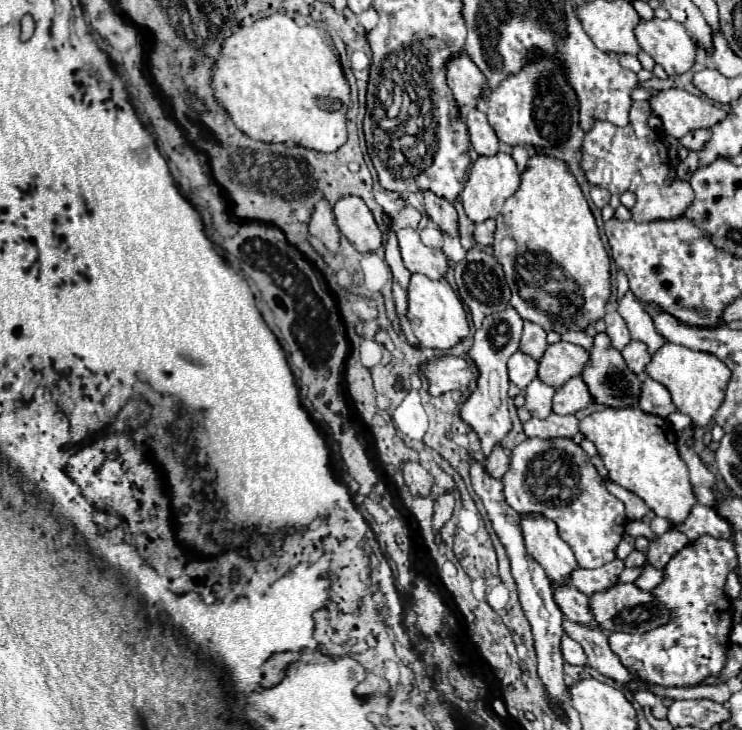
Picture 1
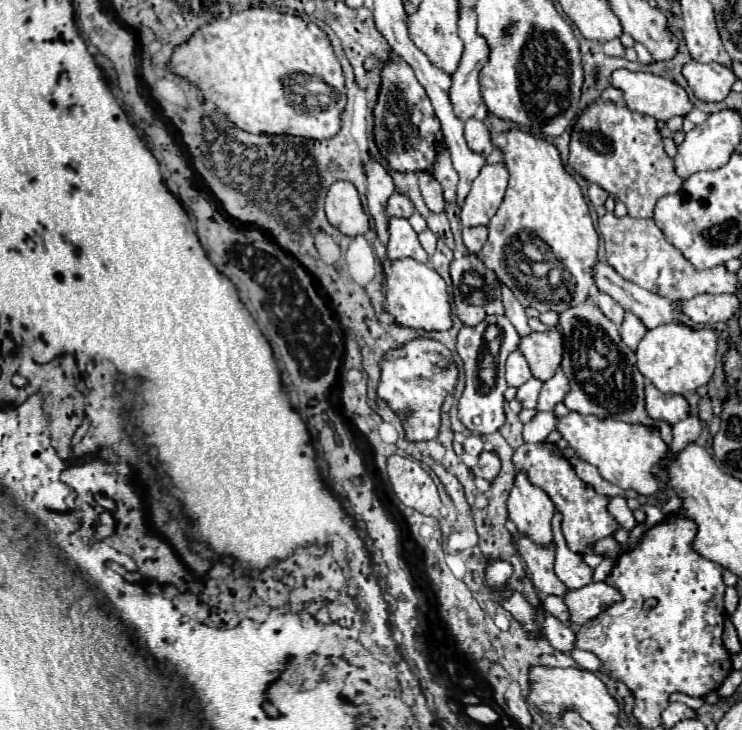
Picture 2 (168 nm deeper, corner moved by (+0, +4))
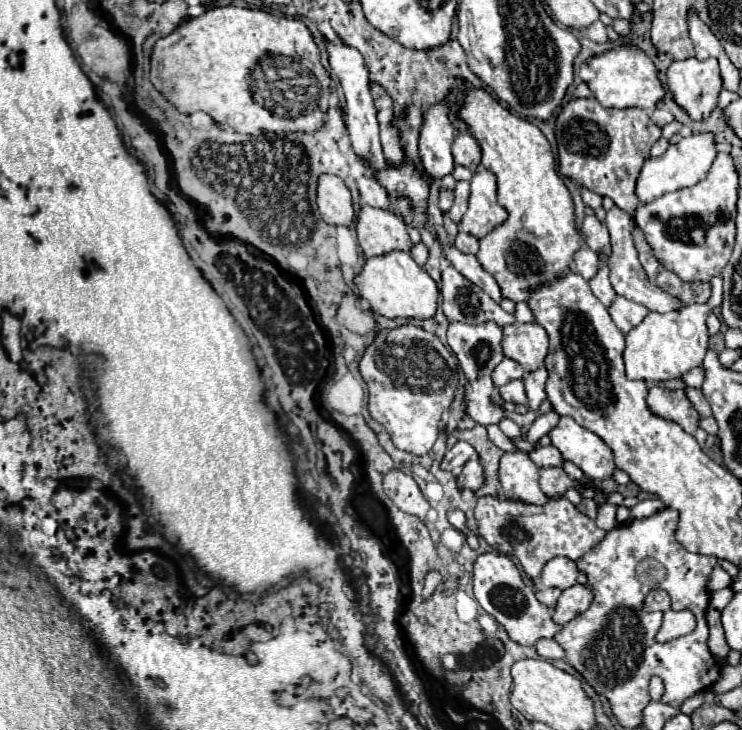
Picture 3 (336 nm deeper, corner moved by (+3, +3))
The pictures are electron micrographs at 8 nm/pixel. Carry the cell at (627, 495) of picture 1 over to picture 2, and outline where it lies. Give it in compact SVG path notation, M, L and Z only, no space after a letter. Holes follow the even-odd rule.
M571 459L571 463L573 463L573 467L577 469L577 475L585 481L585 483L589 483L595 491L599 491L599 493L603 493L603 495L609 495L609 497L625 497L627 499L627 493L623 491L623 489L619 489L617 485L611 485L611 483L607 483L607 481L603 481L603 477L599 477L599 471L595 469L595 465L587 465L583 459Z

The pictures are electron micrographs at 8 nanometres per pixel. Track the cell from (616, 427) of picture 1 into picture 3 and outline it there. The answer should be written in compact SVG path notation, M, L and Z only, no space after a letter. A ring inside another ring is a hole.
M562 416L548 436L562 458L574 462L588 478L606 480L612 476L616 468L612 450L594 432L576 424L574 418Z

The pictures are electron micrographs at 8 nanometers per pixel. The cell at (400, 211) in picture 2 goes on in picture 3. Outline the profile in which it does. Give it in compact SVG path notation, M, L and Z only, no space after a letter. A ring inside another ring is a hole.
M358 176L356 186L358 186L358 192L360 192L360 204L384 208L384 210L390 208L386 190L372 176Z

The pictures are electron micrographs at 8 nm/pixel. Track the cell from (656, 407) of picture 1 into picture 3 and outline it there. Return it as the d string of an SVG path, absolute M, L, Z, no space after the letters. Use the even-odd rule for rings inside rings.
M652 386L648 390L648 398L646 398L650 410L666 420L672 420L676 424L680 424L688 434L692 434L702 450L710 450L718 436L708 434L706 430L700 428L700 416L694 410L694 406L690 404L690 400L686 398L684 390L668 390L668 388L660 388L660 386Z

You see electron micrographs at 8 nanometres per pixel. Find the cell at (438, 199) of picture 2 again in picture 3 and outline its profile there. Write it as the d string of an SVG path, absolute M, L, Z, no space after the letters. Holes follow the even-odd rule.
M436 104L426 110L424 126L420 130L420 158L424 166L424 174L432 180L440 180L442 176L450 174L454 168L452 160L452 140L454 128L450 126L448 114L452 104Z

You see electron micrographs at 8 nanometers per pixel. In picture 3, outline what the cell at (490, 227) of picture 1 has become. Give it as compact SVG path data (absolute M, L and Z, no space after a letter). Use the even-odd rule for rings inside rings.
M458 232L456 240L454 240L454 246L464 252L464 254L476 254L478 252L478 240L466 232Z

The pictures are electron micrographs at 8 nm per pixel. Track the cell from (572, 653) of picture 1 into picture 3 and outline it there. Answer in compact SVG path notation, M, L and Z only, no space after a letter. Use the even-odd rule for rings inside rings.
M492 552L478 556L474 564L474 598L484 608L484 612L496 618L496 622L504 626L508 636L522 646L532 646L540 638L554 638L554 634L562 628L552 620L552 608L536 600L534 590L524 584L520 570L512 562L512 558L504 554Z

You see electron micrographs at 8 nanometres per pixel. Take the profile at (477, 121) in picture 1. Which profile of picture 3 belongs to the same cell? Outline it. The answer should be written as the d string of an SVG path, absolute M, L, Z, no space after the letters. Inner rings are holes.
M460 132L454 138L454 142L452 142L452 158L454 158L456 164L466 166L472 172L476 172L476 168L480 164L480 156L482 156L480 154L480 146L478 146L478 142L470 134Z

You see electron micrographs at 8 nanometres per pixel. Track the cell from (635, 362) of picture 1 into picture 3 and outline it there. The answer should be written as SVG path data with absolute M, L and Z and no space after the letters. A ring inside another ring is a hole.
M616 296L612 300L612 306L608 308L614 324L622 330L622 334L628 334L630 328L638 326L642 322L642 318L648 314L646 306L640 306L624 296Z

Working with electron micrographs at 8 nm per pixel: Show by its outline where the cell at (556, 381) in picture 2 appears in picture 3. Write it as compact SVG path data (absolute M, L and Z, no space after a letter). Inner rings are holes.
M536 368L534 372L524 374L522 382L526 388L526 396L528 396L528 404L532 410L538 410L538 406L546 400L546 378L548 378L548 370Z

